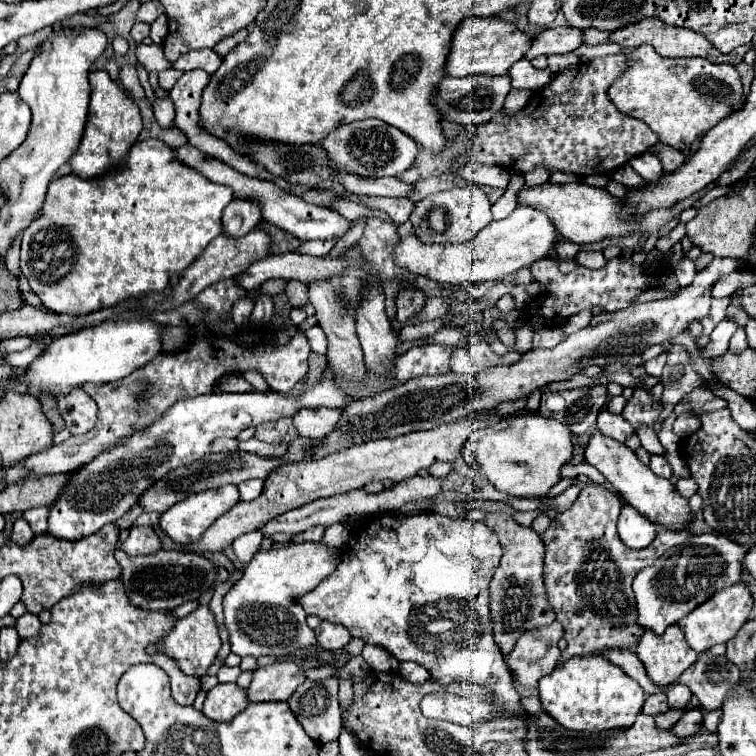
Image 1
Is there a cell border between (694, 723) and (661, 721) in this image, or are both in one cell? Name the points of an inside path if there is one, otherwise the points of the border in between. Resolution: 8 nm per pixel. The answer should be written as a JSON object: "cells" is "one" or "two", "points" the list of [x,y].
{"cells":"two","points":[[671,729],[672,726],[674,726],[674,724],[676,724],[676,722],[678,722],[678,720],[680,720],[680,718],[687,712],[687,709]]}

